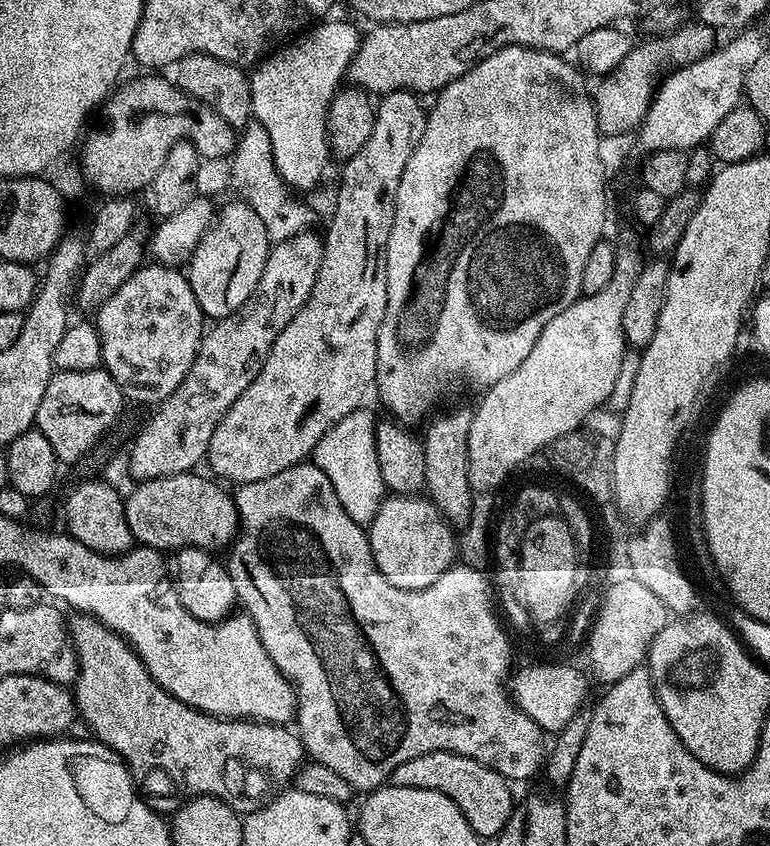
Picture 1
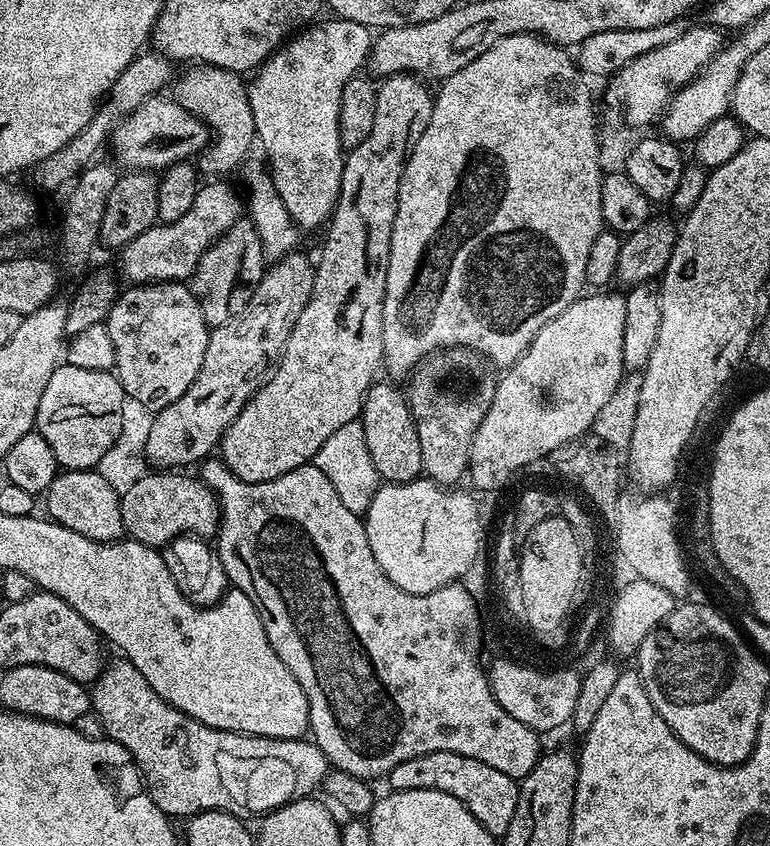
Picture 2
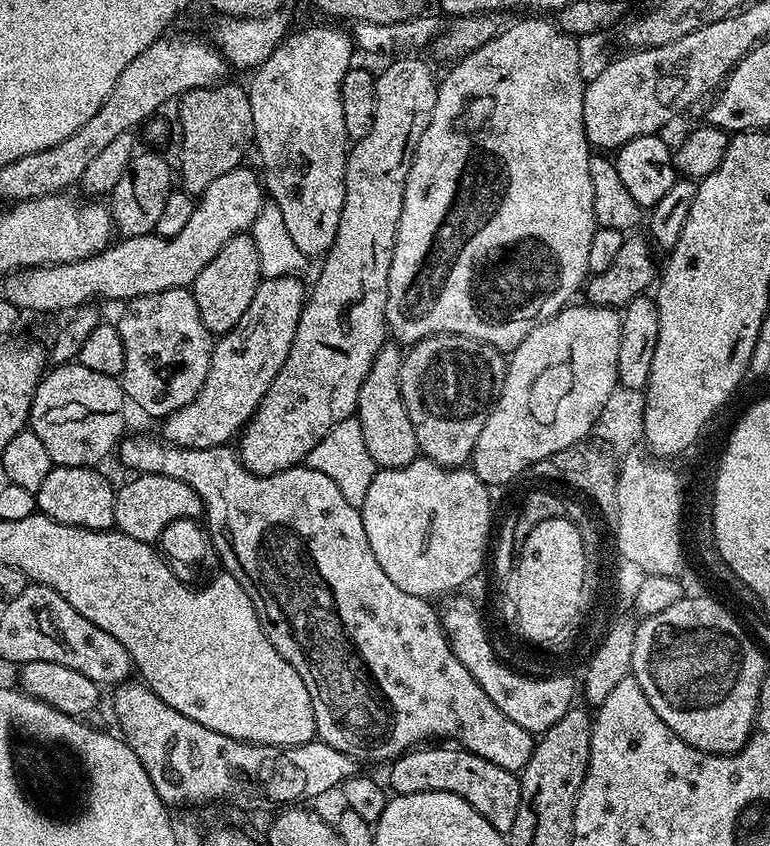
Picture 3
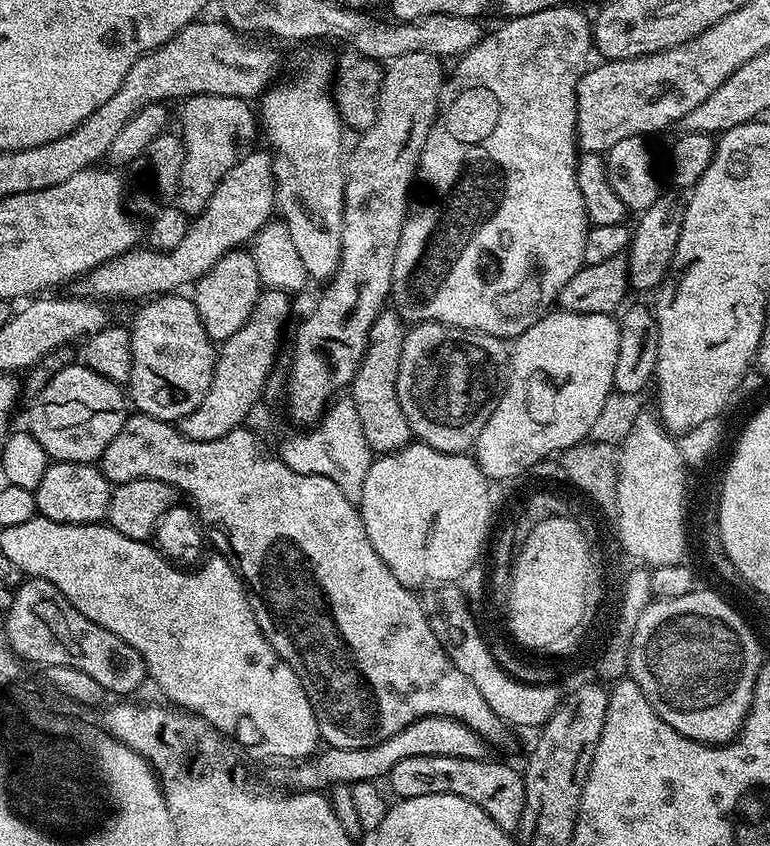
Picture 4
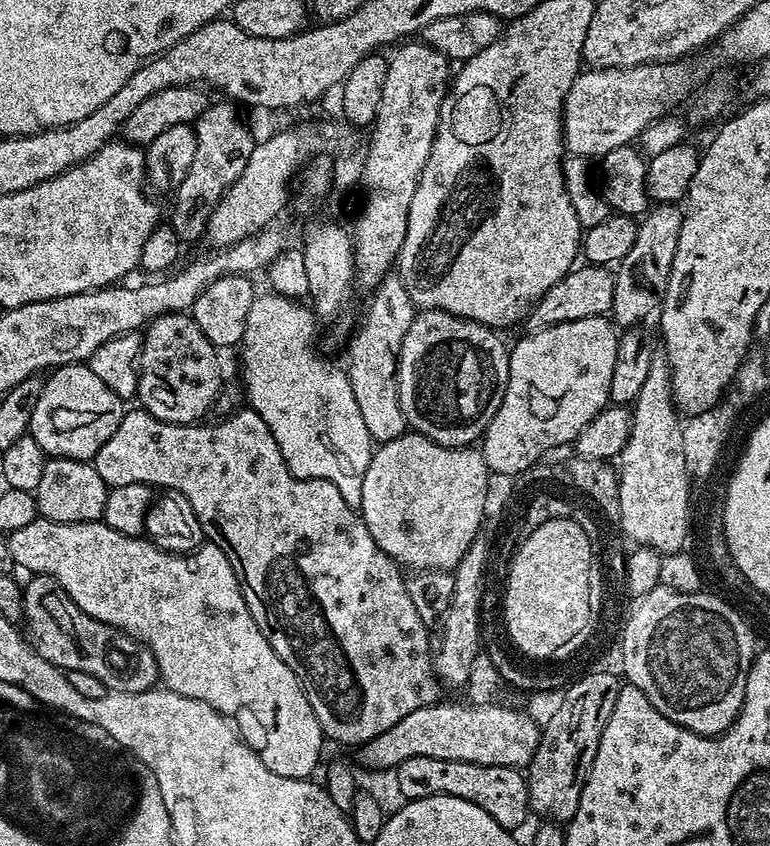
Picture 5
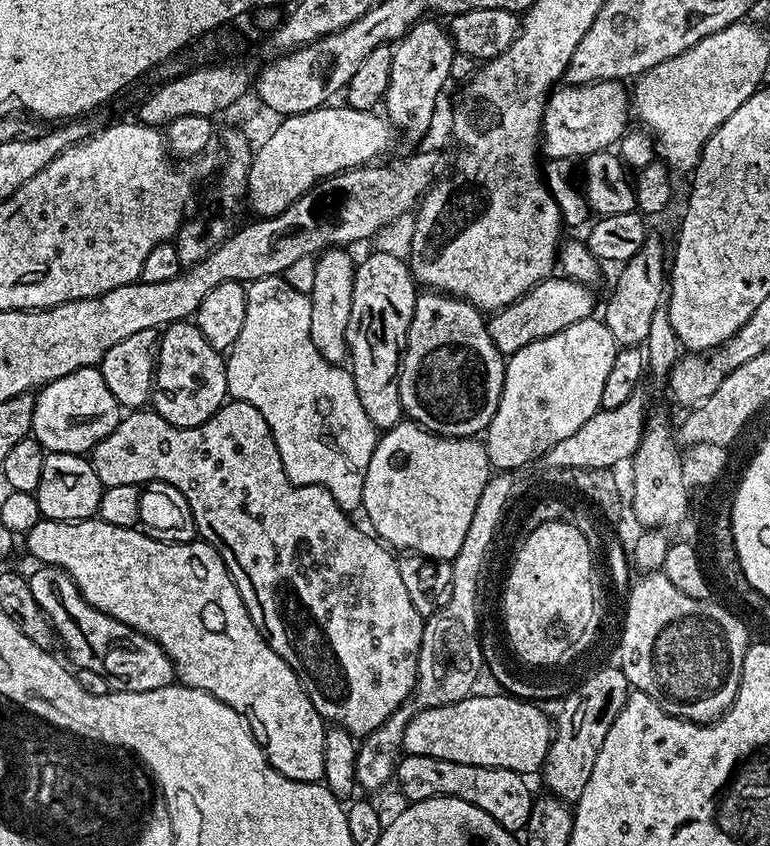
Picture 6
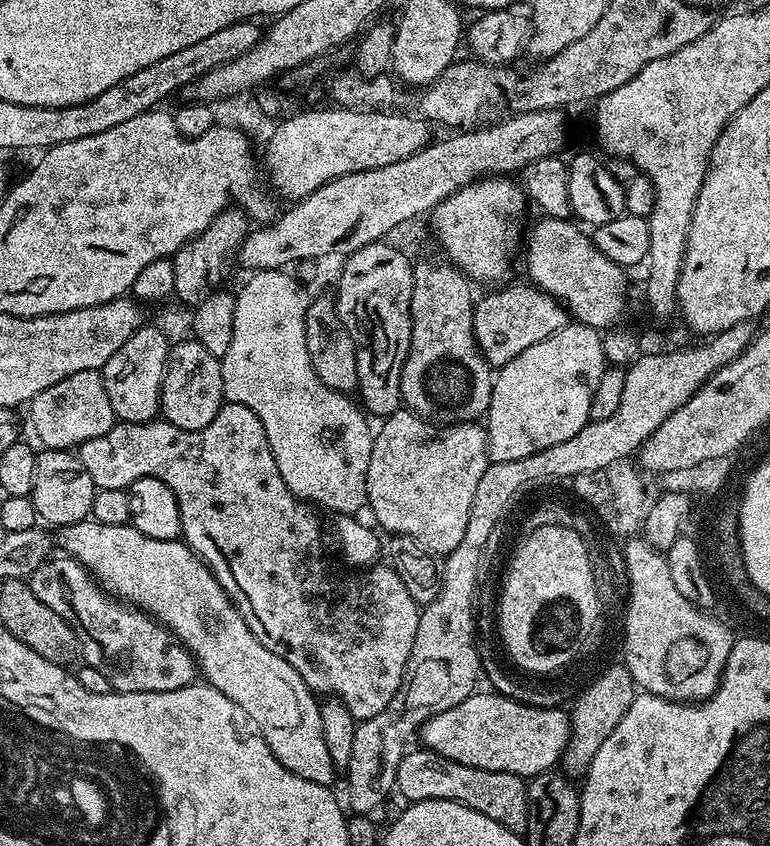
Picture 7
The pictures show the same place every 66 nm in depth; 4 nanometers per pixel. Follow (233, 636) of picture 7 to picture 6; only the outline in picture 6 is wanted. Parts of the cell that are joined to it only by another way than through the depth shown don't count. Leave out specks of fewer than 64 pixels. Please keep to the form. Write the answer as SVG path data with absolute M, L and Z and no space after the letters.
M42 518L38 522L38 526L34 526L34 530L26 533L26 540L28 540L29 554L34 559L40 560L36 562L49 568L61 568L66 574L70 574L70 578L76 583L78 590L86 598L86 602L90 602L90 606L110 614L110 618L130 626L136 632L146 634L154 642L158 642L158 646L162 646L162 650L170 658L175 679L179 683L184 684L188 688L197 688L203 692L209 692L211 696L218 698L218 702L226 702L226 706L230 706L235 712L240 713L248 721L254 738L263 746L270 766L274 770L278 770L278 774L298 782L315 784L323 781L323 744L326 722L318 714L318 710L314 710L314 702L310 702L310 698L306 694L298 674L284 659L278 654L274 654L274 650L268 645L266 638L258 630L258 626L254 626L254 622L246 610L246 602L242 602L242 594L238 594L238 586L234 586L234 582L230 578L230 574L214 546L210 546L199 538L193 540L191 544L167 544L161 540L150 538L139 527L123 528L122 526L110 526L110 522L99 518L90 520L45 520Z

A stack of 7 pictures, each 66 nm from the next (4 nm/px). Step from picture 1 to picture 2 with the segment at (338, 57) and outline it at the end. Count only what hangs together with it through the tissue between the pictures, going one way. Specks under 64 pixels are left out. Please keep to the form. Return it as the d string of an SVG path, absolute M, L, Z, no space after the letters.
M321 19L297 31L260 65L258 71L251 77L253 80L248 84L250 110L254 114L259 147L264 147L264 152L268 155L266 164L270 169L278 198L282 200L292 222L300 230L320 227L323 229L329 223L332 211L336 209L346 155L344 143L340 140L342 90L346 82L350 82L350 78L363 69L360 68L363 64L365 67L374 39L371 28L353 20L331 19L324 21Z

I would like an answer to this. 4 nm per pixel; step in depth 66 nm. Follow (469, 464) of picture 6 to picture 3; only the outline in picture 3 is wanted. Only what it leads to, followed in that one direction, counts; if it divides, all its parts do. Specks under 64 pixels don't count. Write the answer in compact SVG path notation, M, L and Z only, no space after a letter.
M418 458L401 468L382 468L377 471L376 477L370 482L370 490L366 490L366 498L363 504L359 505L362 526L366 526L366 542L370 542L370 550L374 550L374 558L382 570L386 570L386 578L398 586L398 590L406 590L406 594L414 594L425 598L443 597L445 594L455 593L457 590L469 583L476 573L476 563L484 562L490 552L490 533L494 528L492 499L489 496L489 485L483 484L471 467L461 466L458 468L443 468L427 458Z

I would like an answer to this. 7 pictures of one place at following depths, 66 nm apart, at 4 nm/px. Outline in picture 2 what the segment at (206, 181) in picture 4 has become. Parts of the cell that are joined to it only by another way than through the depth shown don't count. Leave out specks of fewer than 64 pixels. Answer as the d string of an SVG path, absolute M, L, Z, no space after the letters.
M196 62L185 68L188 69L181 76L179 73L175 77L170 96L178 102L178 106L182 106L182 110L197 116L210 130L210 146L198 156L199 171L224 174L220 172L228 172L231 168L239 169L245 163L248 156L246 154L251 150L252 144L254 148L257 143L254 114L250 110L245 77L213 64Z

